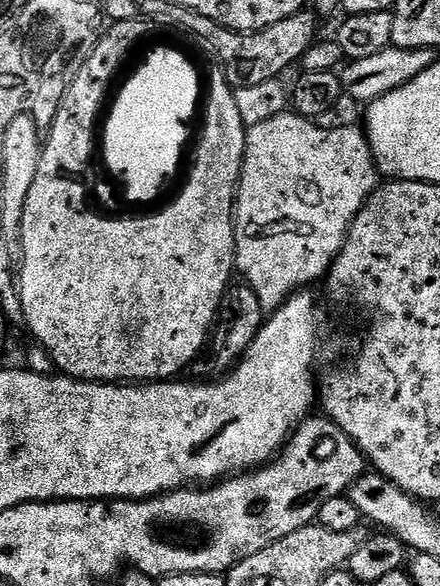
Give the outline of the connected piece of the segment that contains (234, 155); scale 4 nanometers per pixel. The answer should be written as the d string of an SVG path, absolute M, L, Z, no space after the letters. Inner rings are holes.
M134 19L132 21L114 21L105 28L104 34L97 40L98 44L90 51L90 56L82 63L82 68L74 75L70 88L62 95L62 104L58 111L53 112L52 119L58 122L58 127L49 124L48 134L44 143L50 146L50 151L42 148L39 159L39 169L33 178L32 189L28 192L28 199L24 204L22 227L22 260L20 262L20 278L17 280L18 295L22 299L22 318L25 326L30 326L30 331L35 335L37 346L43 347L52 357L55 368L63 376L71 379L84 379L87 383L121 383L129 384L131 381L170 381L182 370L189 368L193 361L190 355L198 359L194 351L203 354L212 331L206 328L206 323L215 326L210 320L210 315L219 318L222 306L222 297L226 294L227 287L231 286L230 274L235 274L234 266L234 208L238 194L238 181L242 177L242 162L246 152L246 133L248 126L240 117L239 106L236 105L235 88L226 77L226 72L212 76L212 89L215 99L210 102L210 115L206 115L206 139L202 139L202 151L198 151L198 163L194 167L194 179L188 181L186 195L178 199L177 205L170 206L170 211L158 215L158 219L145 219L144 221L103 221L94 219L94 215L82 211L82 187L80 181L71 174L72 168L80 161L88 161L90 151L90 127L94 127L94 111L98 111L98 103L102 103L102 91L106 91L106 79L114 75L114 67L118 67L118 59L122 59L122 47L130 47L134 43Z

